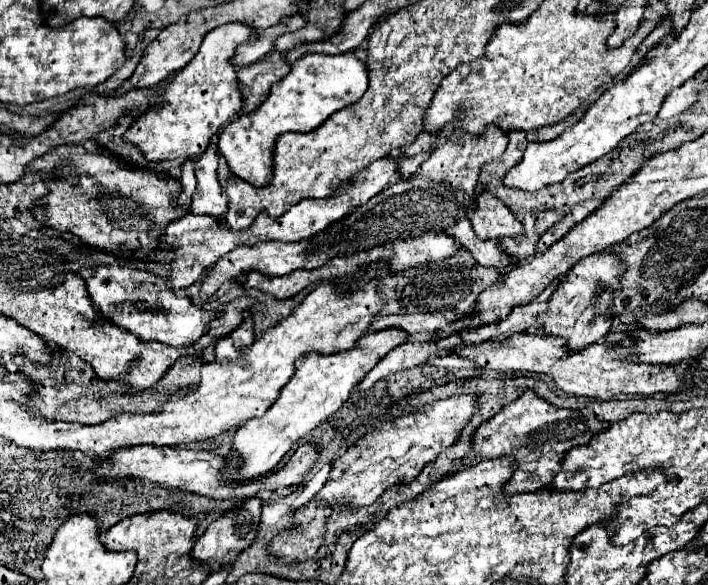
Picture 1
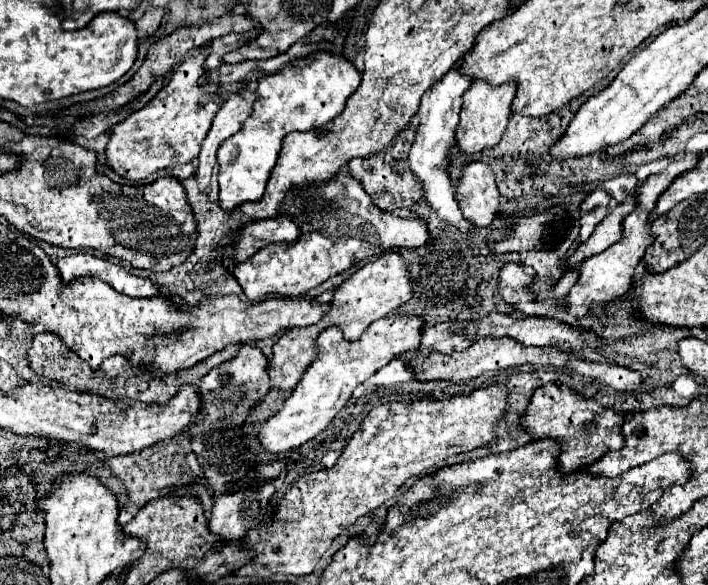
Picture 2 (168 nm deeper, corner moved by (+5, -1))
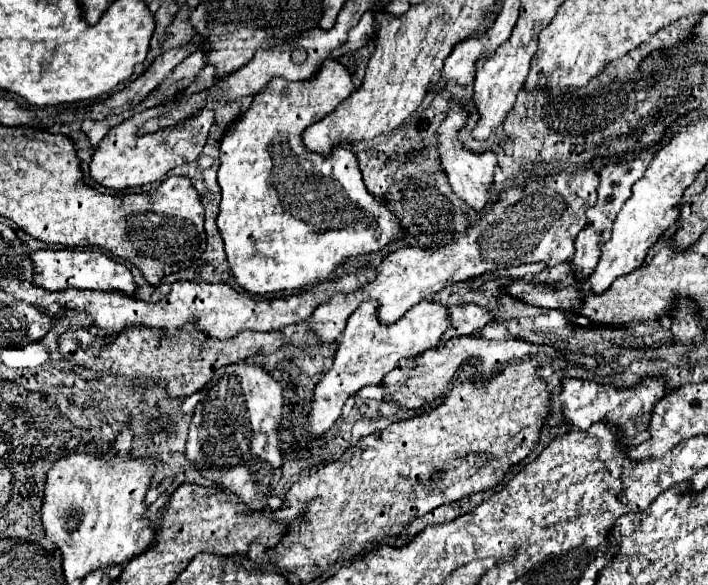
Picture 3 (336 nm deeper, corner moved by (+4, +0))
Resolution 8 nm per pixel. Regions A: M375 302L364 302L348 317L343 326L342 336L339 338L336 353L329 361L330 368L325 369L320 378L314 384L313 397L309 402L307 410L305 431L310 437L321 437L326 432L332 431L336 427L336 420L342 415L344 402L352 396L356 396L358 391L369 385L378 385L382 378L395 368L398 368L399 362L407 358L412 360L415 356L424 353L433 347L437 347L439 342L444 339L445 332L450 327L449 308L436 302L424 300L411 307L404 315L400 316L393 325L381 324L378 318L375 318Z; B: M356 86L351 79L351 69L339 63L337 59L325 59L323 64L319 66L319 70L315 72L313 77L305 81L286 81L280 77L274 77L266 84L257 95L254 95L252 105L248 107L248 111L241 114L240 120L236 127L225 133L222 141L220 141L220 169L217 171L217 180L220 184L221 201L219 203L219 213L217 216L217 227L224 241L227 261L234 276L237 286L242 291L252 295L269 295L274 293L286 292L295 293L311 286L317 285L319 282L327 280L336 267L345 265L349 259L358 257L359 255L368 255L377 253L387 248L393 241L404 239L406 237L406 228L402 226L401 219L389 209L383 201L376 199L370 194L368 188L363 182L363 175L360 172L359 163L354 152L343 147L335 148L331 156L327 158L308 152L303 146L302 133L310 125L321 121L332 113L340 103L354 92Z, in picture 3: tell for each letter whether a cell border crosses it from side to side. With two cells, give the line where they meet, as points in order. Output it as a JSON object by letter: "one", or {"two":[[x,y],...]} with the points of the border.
{"A":"one","B":"one"}

